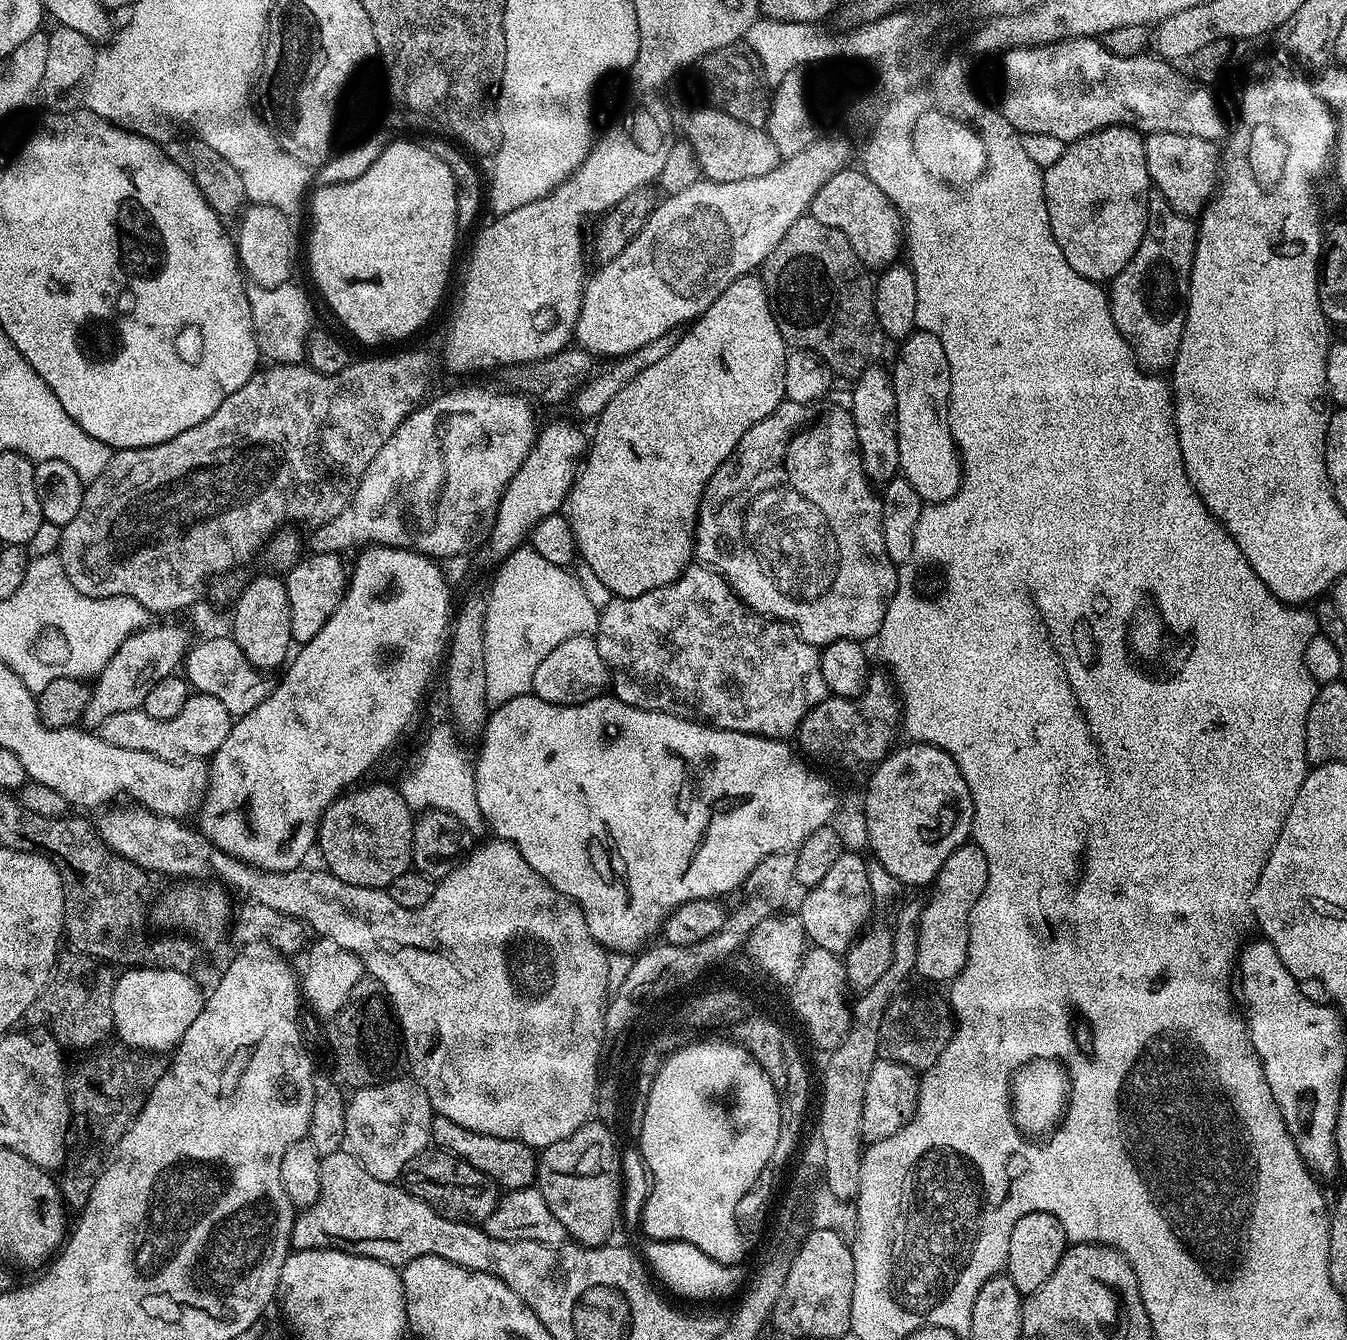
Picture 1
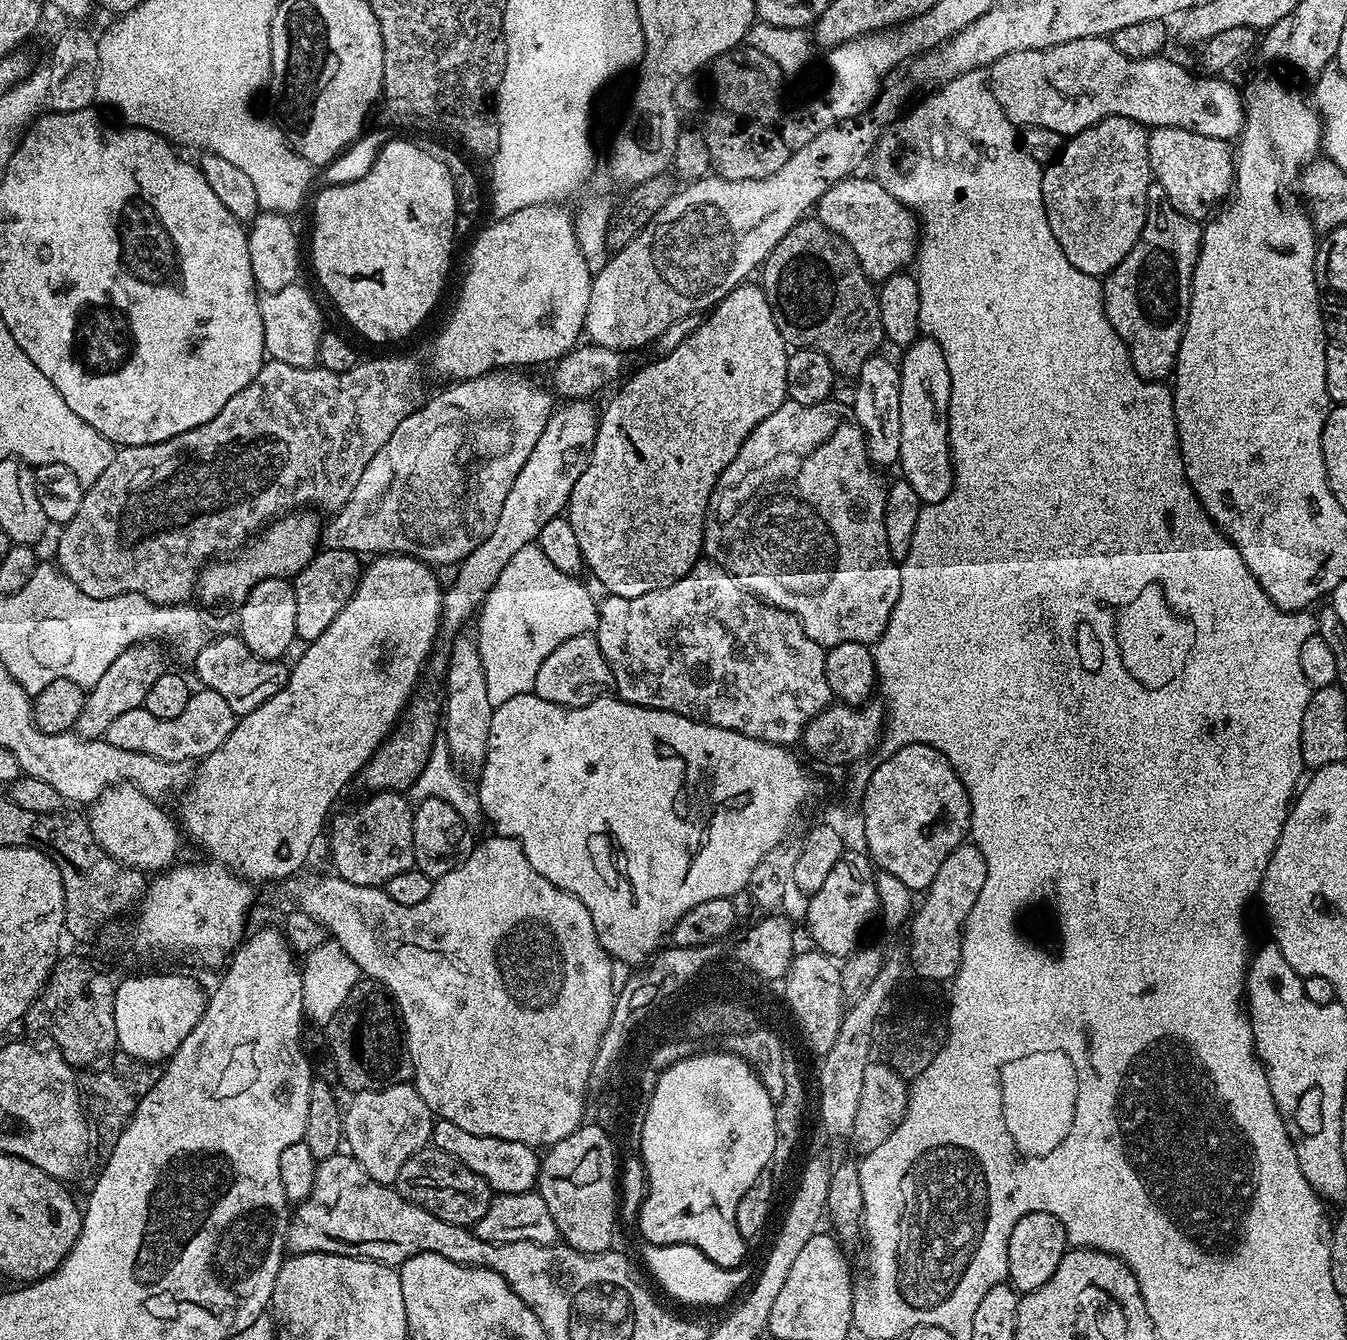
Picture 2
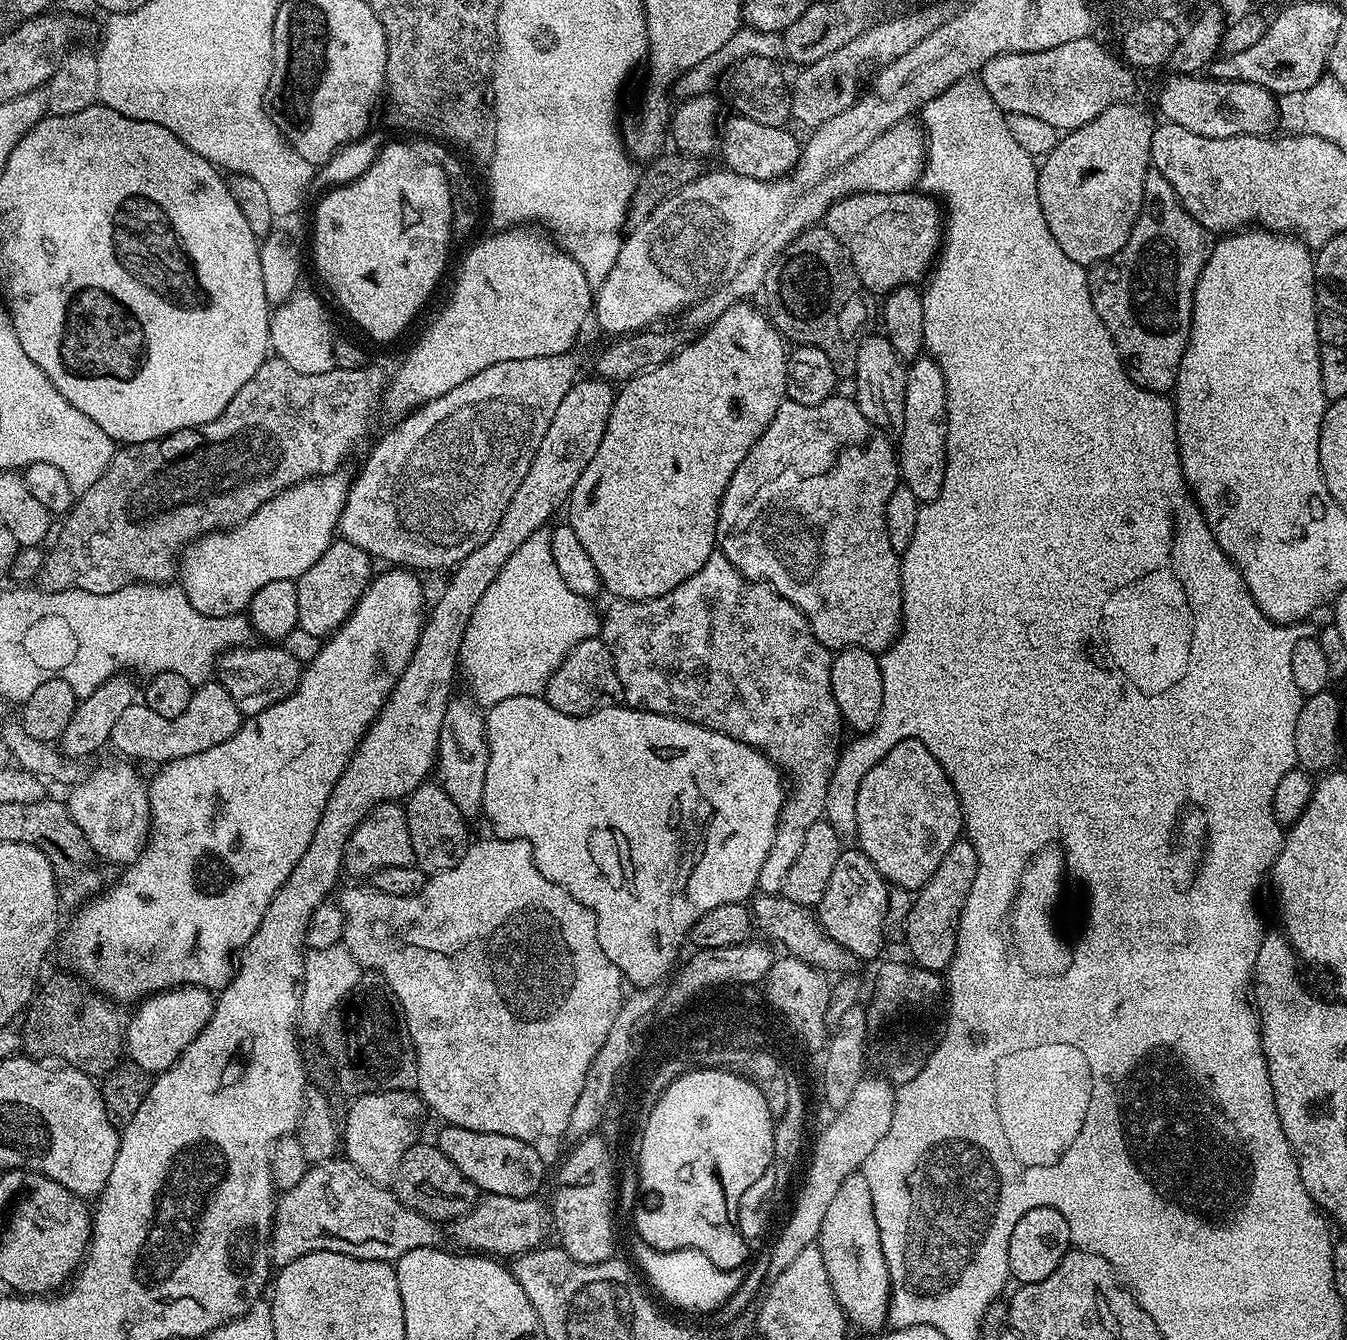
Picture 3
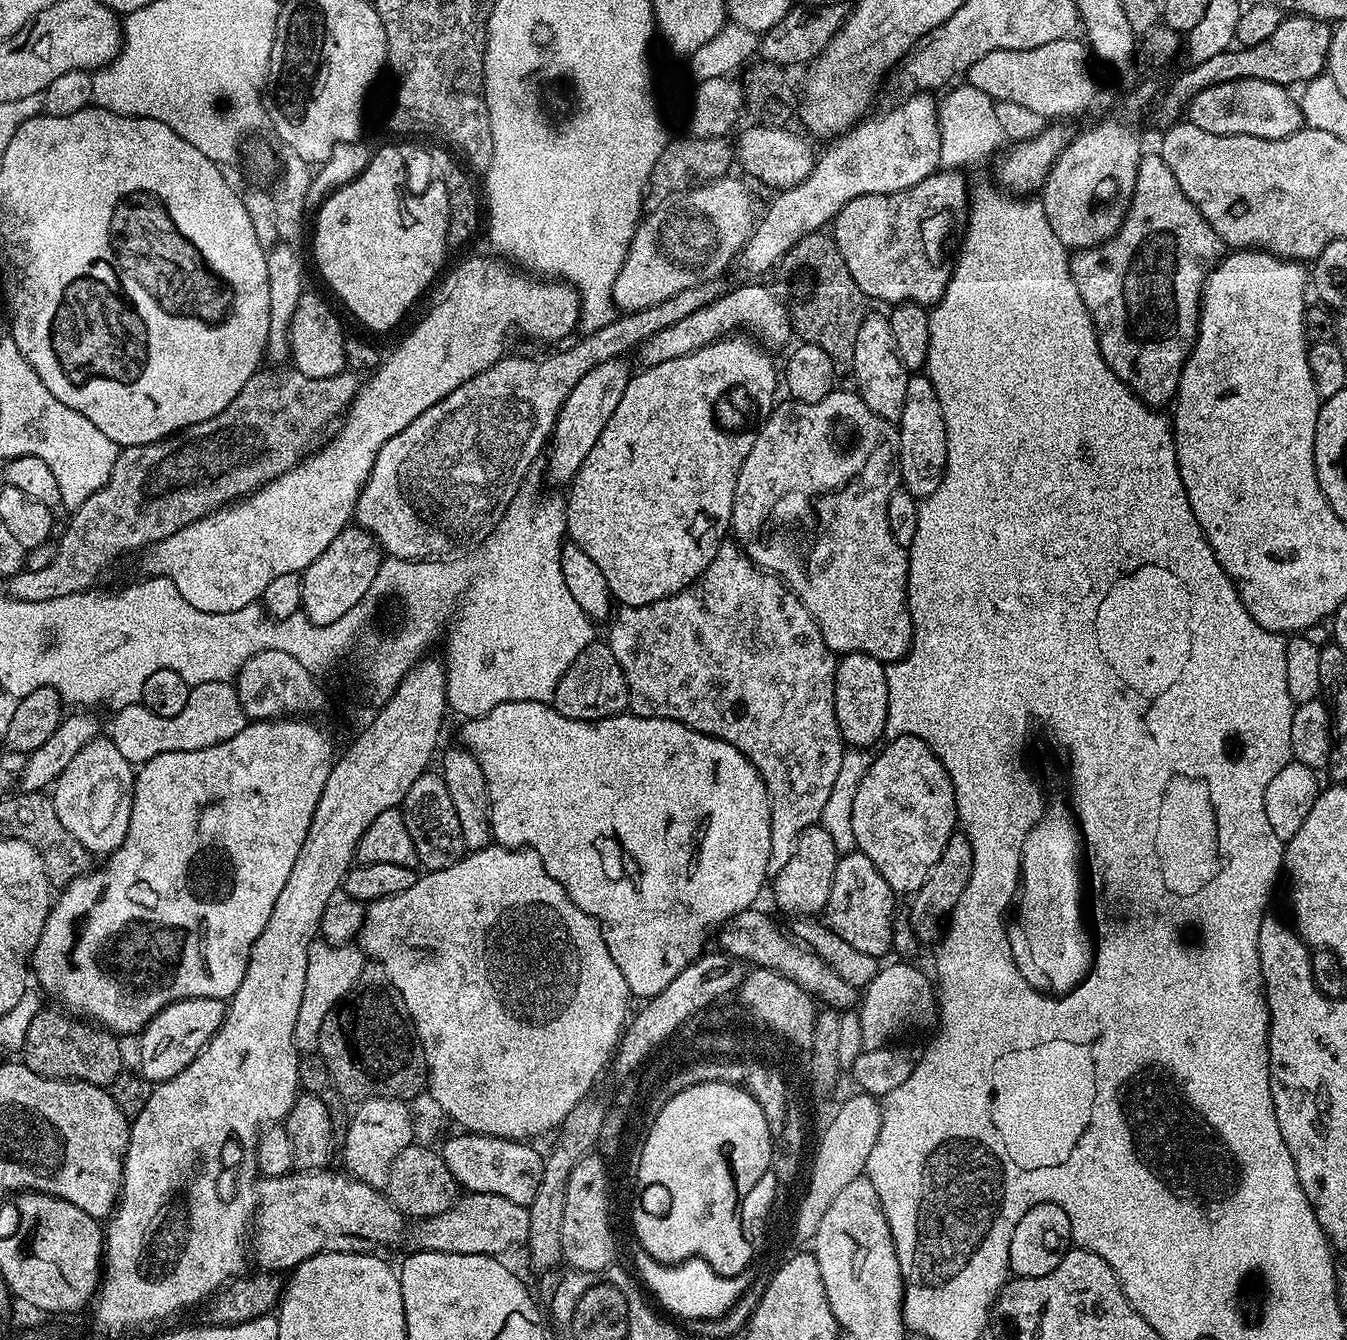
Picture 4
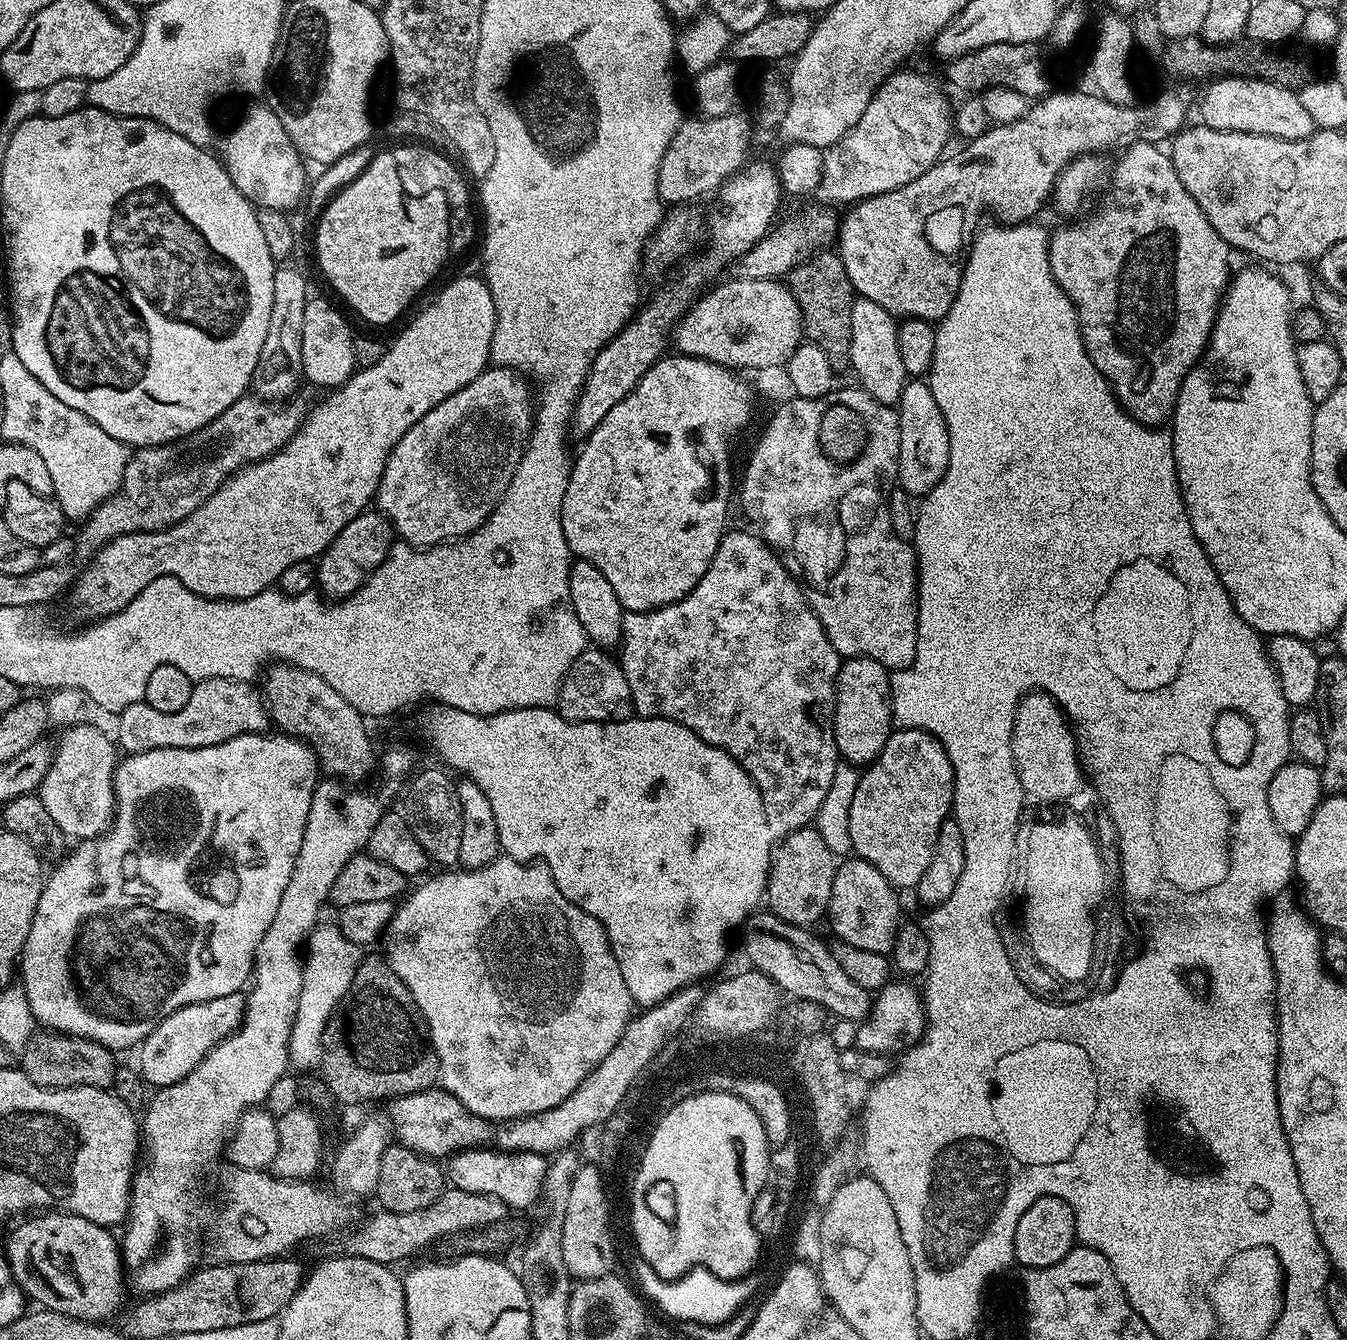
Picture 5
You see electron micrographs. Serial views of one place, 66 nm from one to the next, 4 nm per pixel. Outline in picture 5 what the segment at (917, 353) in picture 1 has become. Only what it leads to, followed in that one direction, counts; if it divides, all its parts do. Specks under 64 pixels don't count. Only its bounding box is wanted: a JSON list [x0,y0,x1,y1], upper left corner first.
[898,378,950,498]

